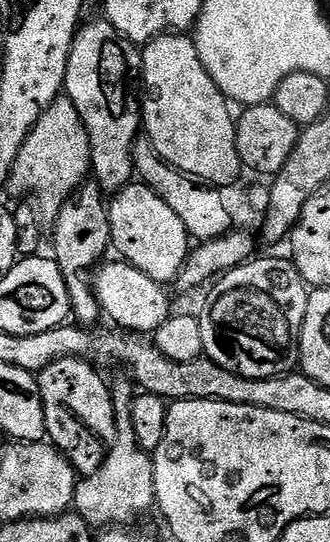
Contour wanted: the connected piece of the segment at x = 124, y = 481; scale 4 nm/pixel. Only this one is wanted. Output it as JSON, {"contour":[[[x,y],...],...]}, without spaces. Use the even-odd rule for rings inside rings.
{"contour":[[[122,379],[110,385],[115,403],[115,444],[99,469],[92,476],[82,477],[75,485],[74,511],[92,526],[127,526],[135,522],[131,520],[156,507],[155,462],[152,453],[146,452],[133,434],[131,403],[137,392],[130,379]]]}

